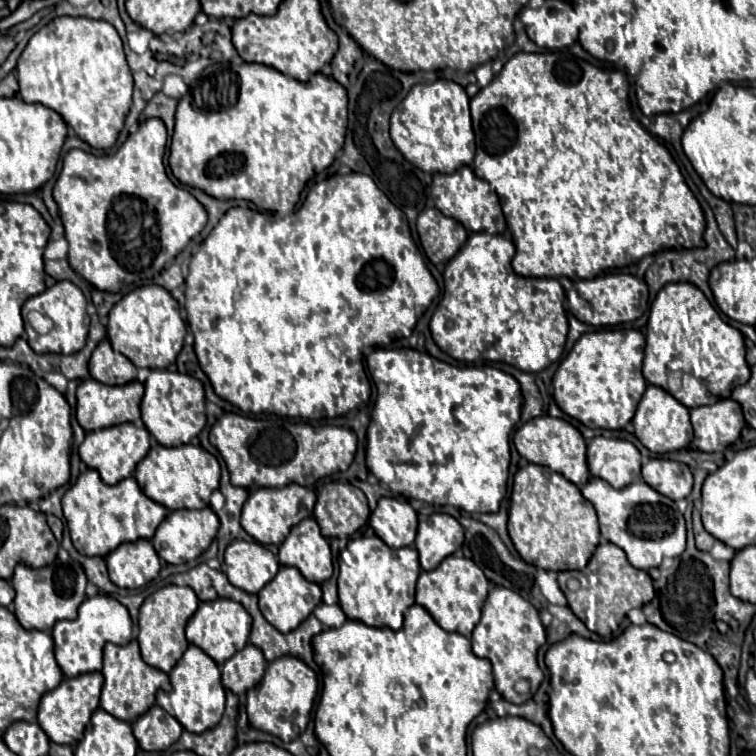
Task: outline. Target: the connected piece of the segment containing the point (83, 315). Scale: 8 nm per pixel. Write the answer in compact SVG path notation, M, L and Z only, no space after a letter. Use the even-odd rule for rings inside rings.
M57 281L53 287L45 289L39 295L33 295L23 305L23 317L25 317L25 333L31 349L35 353L75 353L85 345L87 329L89 329L89 315L87 315L87 299L81 293L81 289L71 281ZM31 311L45 313L53 319L53 329L45 335L39 335L27 321L27 315Z

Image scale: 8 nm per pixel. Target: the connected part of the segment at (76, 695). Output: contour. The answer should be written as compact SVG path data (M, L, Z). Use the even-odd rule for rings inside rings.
M95 671L95 673L77 675L73 679L63 679L59 683L59 687L55 687L53 691L49 691L41 697L37 723L41 725L41 729L45 729L47 737L53 743L73 745L81 739L81 733L83 733L85 725L89 723L89 717L93 715L95 709L99 709L101 687L103 687L103 675L99 671Z

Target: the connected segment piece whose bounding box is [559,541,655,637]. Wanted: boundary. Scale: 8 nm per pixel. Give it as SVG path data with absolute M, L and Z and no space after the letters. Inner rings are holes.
M601 541L597 545L593 557L587 563L585 573L583 571L561 571L559 585L567 597L567 605L573 609L573 613L587 625L587 629L591 629L603 637L609 637L611 633L617 631L617 627L609 627L609 625L615 625L631 609L643 607L645 603L649 603L655 597L649 573L629 565L623 549L619 549L617 545L613 545L609 541ZM569 579L577 579L581 583L579 589L571 591L567 587Z

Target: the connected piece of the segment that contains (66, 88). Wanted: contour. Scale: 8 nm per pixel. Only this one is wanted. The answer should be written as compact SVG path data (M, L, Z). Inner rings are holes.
M55 17L43 25L23 49L17 61L19 95L27 103L41 103L55 109L75 133L95 149L109 149L117 143L117 135L123 129L125 117L131 107L133 77L125 59L123 41L117 29L103 19L89 17Z

